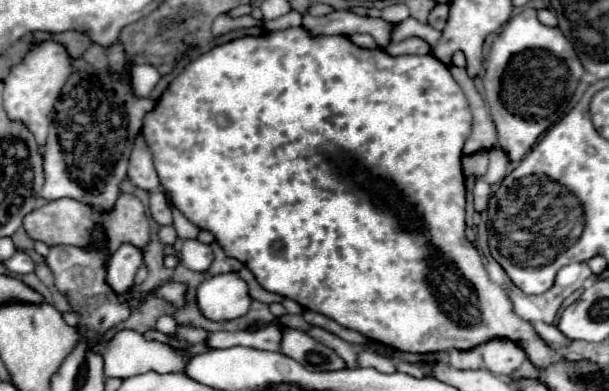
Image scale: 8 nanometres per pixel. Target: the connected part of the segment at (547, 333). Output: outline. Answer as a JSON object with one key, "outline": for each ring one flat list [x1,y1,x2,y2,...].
{"outline":[[533,322,532,326,536,333,545,341,554,341,563,345,568,343,568,339,558,330,557,326,544,322]]}

